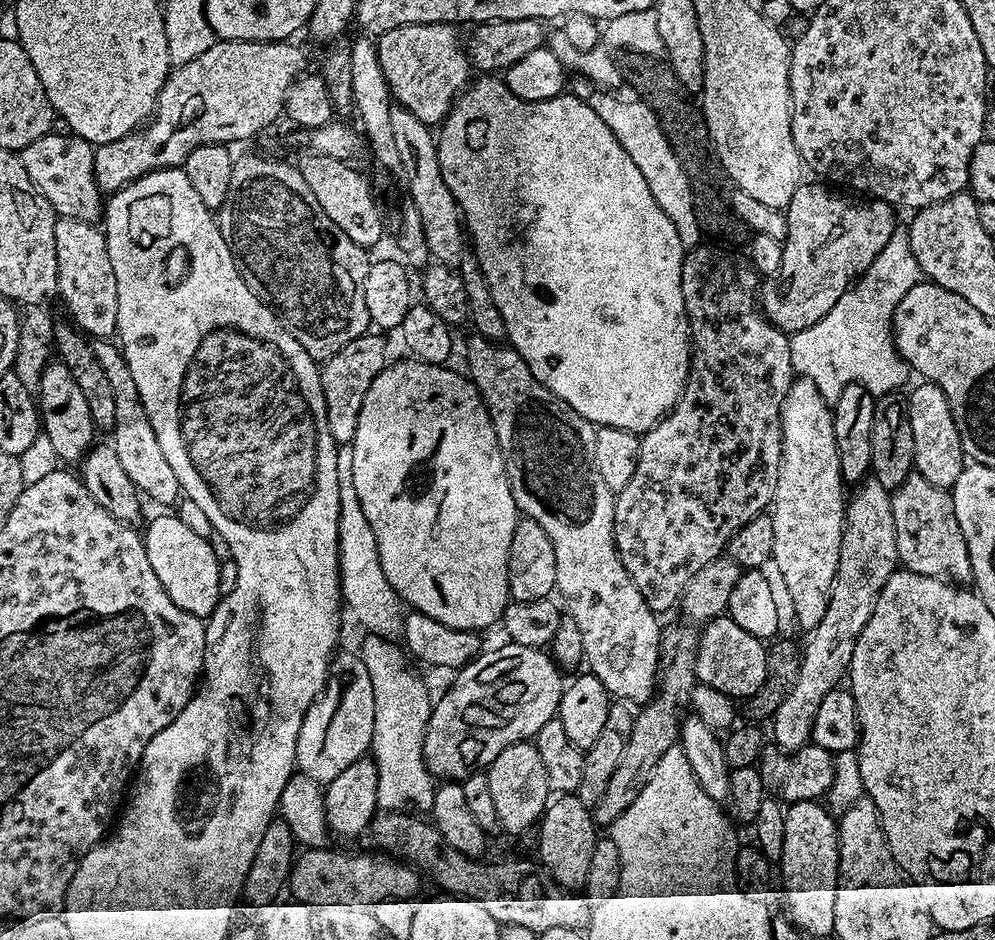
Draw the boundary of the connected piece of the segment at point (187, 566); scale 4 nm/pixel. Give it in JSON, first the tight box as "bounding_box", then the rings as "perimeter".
{"bounding_box":[143,514,222,618],"perimeter":[[[165,514],[147,521],[143,529],[144,545],[146,546],[146,558],[150,558],[150,567],[154,569],[154,574],[158,574],[158,582],[162,582],[162,590],[170,594],[174,606],[186,610],[186,614],[194,614],[201,618],[211,616],[212,611],[220,605],[222,599],[220,587],[218,586],[218,574],[220,573],[221,557],[216,556],[216,552],[211,548],[209,537],[194,534],[186,522],[182,522],[179,515]]]}

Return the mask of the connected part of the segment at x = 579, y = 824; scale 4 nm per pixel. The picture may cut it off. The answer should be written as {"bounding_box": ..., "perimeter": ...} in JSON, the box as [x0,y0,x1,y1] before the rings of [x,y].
{"bounding_box":[538,794,598,890],"perimeter":[[[560,794],[549,803],[544,810],[544,815],[538,821],[540,828],[540,856],[538,860],[543,867],[548,869],[549,874],[560,885],[569,890],[580,890],[586,885],[586,874],[590,874],[590,857],[594,854],[594,846],[598,839],[598,825],[592,819],[589,805],[583,804],[575,794]]]}

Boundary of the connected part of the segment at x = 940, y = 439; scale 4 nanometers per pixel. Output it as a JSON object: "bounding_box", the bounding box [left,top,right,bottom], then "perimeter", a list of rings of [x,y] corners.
{"bounding_box":[906,382,966,489],"perimeter":[[[920,382],[912,393],[907,393],[906,403],[910,418],[910,434],[914,434],[915,471],[919,472],[922,478],[926,478],[926,482],[934,482],[934,486],[951,489],[958,474],[962,474],[966,457],[946,394],[937,384]]]}

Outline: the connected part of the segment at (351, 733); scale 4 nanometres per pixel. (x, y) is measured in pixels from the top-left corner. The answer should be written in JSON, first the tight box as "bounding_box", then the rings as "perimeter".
{"bounding_box":[296,651,375,786],"perimeter":[[[355,651],[342,652],[333,655],[328,680],[306,710],[296,743],[296,768],[322,786],[334,782],[346,766],[363,759],[372,747],[375,734],[370,674]]]}

